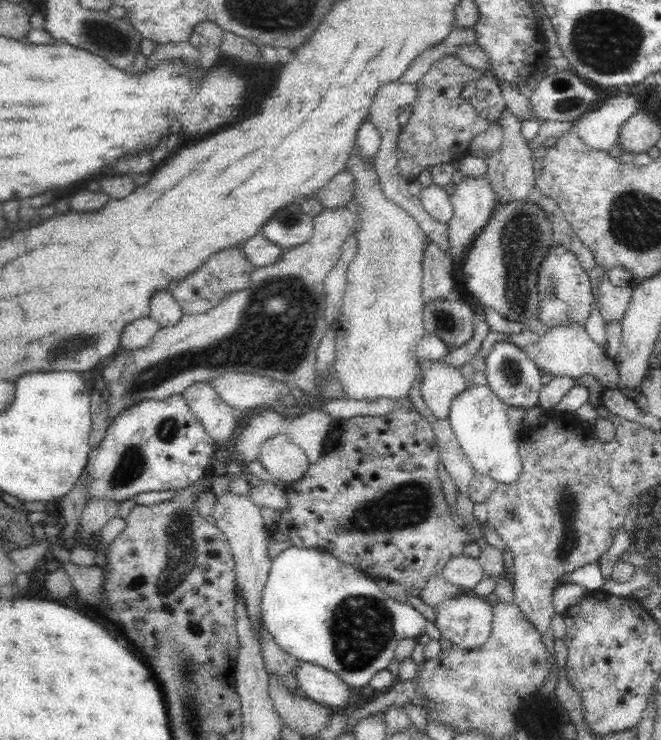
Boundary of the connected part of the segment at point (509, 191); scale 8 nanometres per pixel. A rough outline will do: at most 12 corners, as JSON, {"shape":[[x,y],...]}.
{"shape":[[504,108],[497,156],[504,199],[522,200],[535,186],[532,151],[517,115]]}

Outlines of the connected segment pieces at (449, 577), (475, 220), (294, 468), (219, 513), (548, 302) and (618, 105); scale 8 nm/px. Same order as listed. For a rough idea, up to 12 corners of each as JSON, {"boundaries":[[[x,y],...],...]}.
{"boundaries":[[[450,559],[442,575],[458,588],[473,590],[483,579],[478,559]],[[485,176],[451,195],[450,261],[467,254],[501,200]],[[285,434],[266,439],[257,460],[288,486],[310,466]],[[229,489],[211,515],[231,546],[235,584],[257,631],[271,564],[269,528]],[[564,247],[538,270],[540,319],[549,330],[585,325],[591,283]],[[636,96],[610,98],[575,121],[574,132],[596,150],[618,143],[640,112]]]}

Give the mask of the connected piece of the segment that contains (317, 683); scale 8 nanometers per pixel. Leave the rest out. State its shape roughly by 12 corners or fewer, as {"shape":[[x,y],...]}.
{"shape":[[297,662],[307,702],[348,704],[352,687],[330,670]]}

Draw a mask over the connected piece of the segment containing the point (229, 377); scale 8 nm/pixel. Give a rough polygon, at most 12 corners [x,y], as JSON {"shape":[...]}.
{"shape":[[231,372],[210,383],[235,411],[271,409],[292,387]]}

